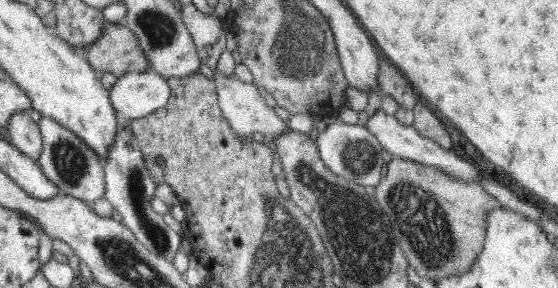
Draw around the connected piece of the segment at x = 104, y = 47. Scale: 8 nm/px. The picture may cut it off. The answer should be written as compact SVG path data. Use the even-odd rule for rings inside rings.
M104 21L103 35L81 53L100 73L113 73L117 78L127 72L149 72L151 64L135 38L135 33L122 24Z

